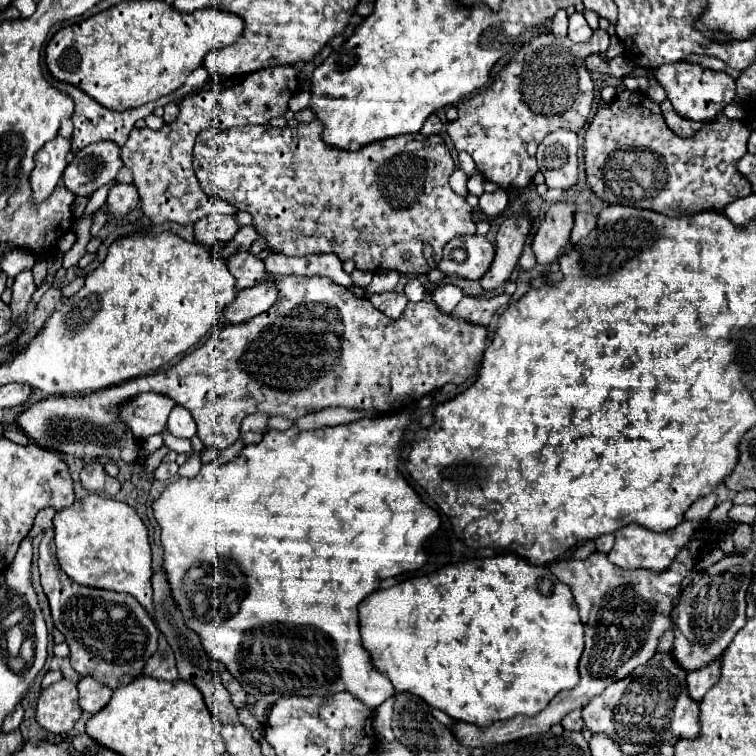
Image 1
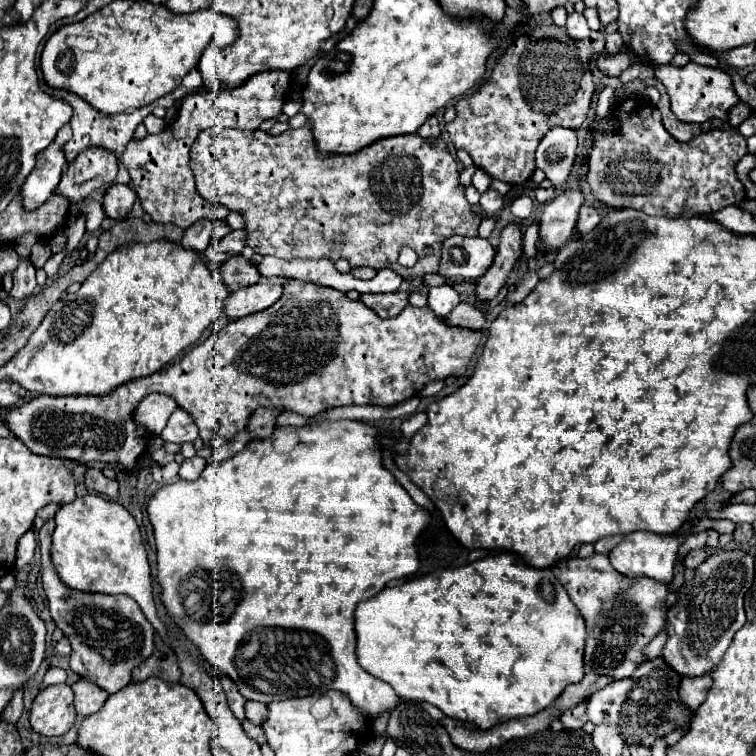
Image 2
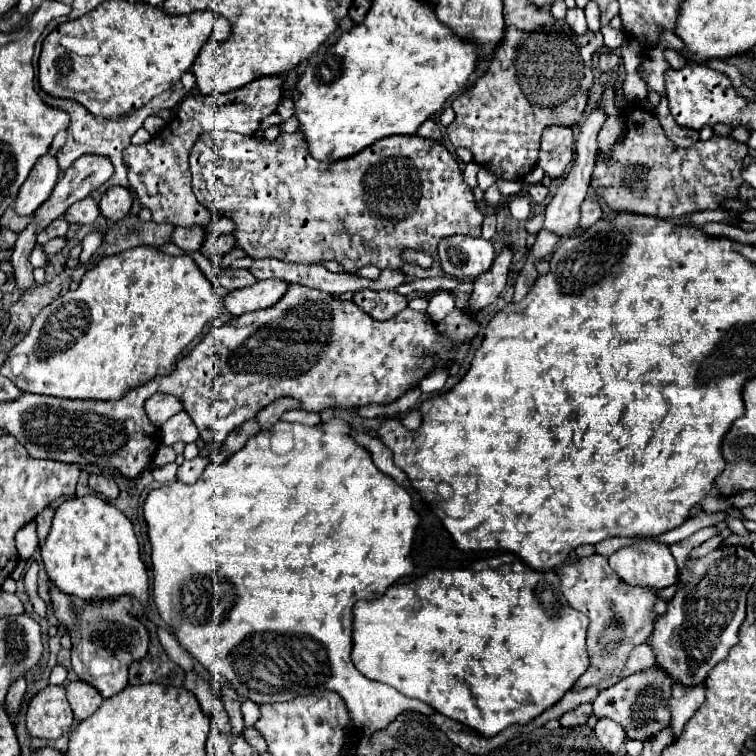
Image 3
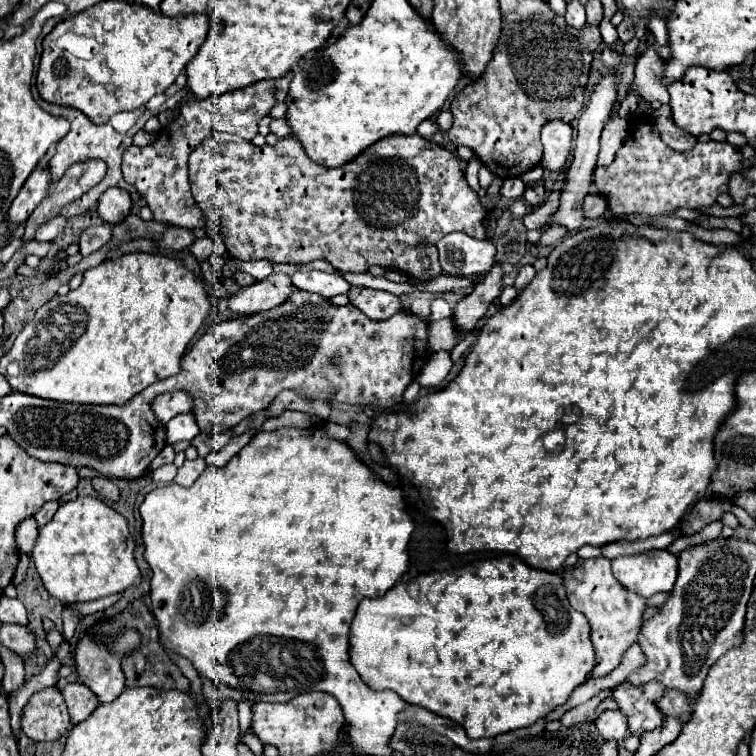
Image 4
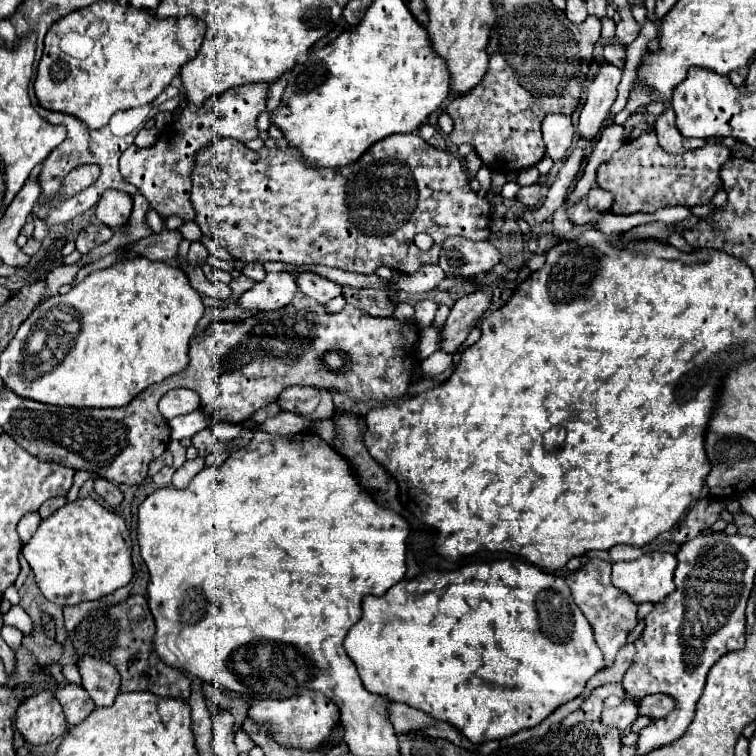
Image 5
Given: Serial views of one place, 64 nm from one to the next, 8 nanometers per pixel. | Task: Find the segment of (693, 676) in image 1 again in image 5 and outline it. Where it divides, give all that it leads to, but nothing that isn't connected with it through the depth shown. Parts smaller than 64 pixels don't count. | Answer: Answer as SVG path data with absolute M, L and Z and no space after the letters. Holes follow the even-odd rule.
M652 694L652 696L646 696L646 700L640 702L640 716L648 716L652 720L656 718L664 718L672 712L674 708L674 700L670 700L670 696L664 696L664 694Z

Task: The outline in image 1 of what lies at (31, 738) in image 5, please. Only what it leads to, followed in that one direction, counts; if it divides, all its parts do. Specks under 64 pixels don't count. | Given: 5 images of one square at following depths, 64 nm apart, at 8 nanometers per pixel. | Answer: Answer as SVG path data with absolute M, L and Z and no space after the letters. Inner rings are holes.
M68 678L44 688L36 704L36 722L52 734L70 732L80 714L78 688Z

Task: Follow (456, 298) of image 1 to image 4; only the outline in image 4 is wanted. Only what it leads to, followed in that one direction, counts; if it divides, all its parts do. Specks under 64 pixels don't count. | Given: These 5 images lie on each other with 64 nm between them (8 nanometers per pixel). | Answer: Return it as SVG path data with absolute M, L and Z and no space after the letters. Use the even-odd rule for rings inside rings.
M434 298L432 300L432 320L440 320L440 318L450 318L452 316L452 308L444 298Z

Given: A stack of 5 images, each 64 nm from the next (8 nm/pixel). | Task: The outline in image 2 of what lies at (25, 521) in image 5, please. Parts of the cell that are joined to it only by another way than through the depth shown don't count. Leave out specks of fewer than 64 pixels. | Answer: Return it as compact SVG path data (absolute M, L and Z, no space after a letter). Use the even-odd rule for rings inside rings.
M28 530L20 540L18 540L18 558L16 558L16 568L22 570L24 566L30 564L34 558L34 548L36 548L36 532Z

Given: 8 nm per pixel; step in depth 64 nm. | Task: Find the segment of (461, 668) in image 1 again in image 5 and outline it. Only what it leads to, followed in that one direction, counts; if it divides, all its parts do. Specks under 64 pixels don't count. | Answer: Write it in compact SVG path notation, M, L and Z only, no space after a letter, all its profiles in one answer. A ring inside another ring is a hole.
M500 560L496 564L468 564L454 572L430 572L420 578L416 578L416 588L412 590L412 580L402 580L396 586L392 586L384 596L364 596L362 602L362 618L358 624L354 624L344 640L344 648L348 656L354 660L358 674L366 686L368 692L374 692L378 696L384 696L392 702L404 702L412 708L418 708L426 712L428 716L436 720L444 720L456 730L468 738L472 744L482 744L488 740L502 740L506 736L512 736L524 728L538 726L544 718L548 718L558 706L574 700L584 690L586 682L604 668L604 656L600 648L594 642L594 632L572 600L570 588L564 580L564 576L542 572L536 566L524 564L520 560Z

